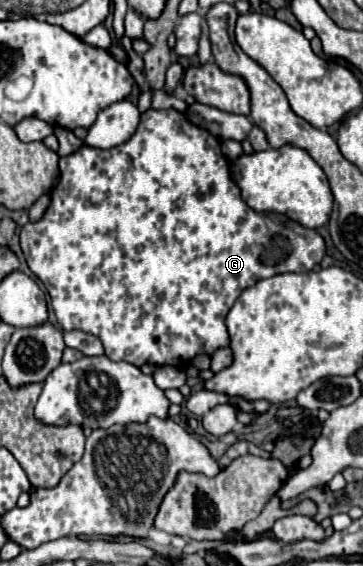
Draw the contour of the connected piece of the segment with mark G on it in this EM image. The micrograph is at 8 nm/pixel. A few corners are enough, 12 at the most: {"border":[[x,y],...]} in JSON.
{"border":[[149,108],[19,234],[59,326],[187,368],[325,242]]}

